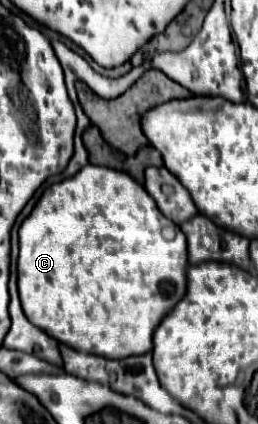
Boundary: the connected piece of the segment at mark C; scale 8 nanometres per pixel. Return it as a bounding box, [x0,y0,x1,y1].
[17,164,187,360]

